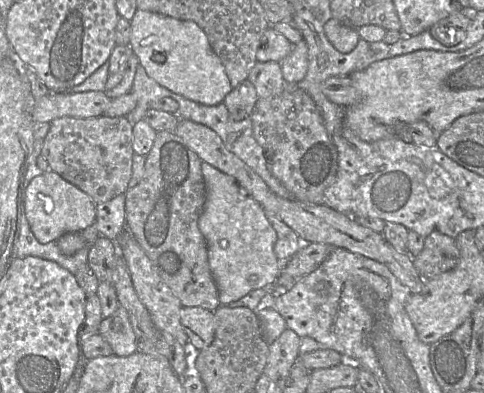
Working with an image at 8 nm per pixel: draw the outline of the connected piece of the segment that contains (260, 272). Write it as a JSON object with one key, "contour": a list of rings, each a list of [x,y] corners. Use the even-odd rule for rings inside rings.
{"contour":[[[202,161],[206,200],[198,227],[207,245],[208,263],[216,282],[221,305],[228,305],[250,291],[269,288],[278,279],[282,265],[274,253],[275,229],[263,207],[241,187],[236,179]]]}

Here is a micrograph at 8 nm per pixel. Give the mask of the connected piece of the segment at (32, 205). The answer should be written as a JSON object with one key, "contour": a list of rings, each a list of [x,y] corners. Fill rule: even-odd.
{"contour":[[[52,170],[34,177],[26,186],[24,210],[31,231],[41,244],[57,241],[66,233],[81,232],[96,221],[96,204],[91,197]]]}

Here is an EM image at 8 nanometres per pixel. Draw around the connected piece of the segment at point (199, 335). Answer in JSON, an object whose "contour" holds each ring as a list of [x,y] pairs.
{"contour":[[[185,307],[180,310],[180,322],[188,336],[188,343],[197,350],[207,348],[214,339],[214,313],[202,307]]]}

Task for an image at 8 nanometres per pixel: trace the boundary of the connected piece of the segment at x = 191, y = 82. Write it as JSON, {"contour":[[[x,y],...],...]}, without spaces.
{"contour":[[[137,9],[130,25],[129,46],[147,74],[160,85],[189,100],[209,106],[222,103],[232,90],[221,60],[196,22]]]}

